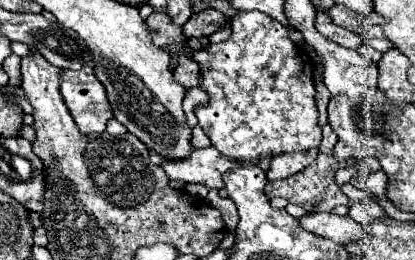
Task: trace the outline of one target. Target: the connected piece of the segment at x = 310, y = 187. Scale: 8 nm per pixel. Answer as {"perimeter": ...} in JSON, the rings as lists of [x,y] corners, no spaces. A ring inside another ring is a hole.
{"perimeter":[[[329,124],[323,126],[323,140],[319,144],[319,154],[317,154],[317,160],[313,164],[309,164],[309,168],[303,168],[301,172],[285,178],[285,180],[277,180],[277,182],[267,182],[267,188],[265,188],[265,194],[269,198],[275,198],[275,196],[281,196],[281,198],[287,198],[291,204],[297,204],[297,206],[303,206],[307,212],[331,212],[335,206],[339,204],[345,204],[349,206],[349,200],[345,198],[345,194],[341,192],[341,188],[337,186],[335,182],[335,172],[339,168],[347,168],[347,166],[353,166],[357,160],[349,160],[349,162],[339,162],[333,158],[333,146],[337,142],[337,134],[331,130]]]}

